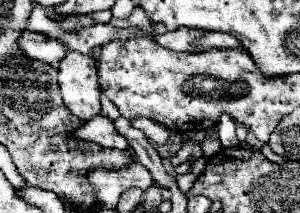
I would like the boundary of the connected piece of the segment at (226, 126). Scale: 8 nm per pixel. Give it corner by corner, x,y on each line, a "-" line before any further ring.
223,114
217,127
222,148
239,147
239,141
236,137
236,124
230,116

